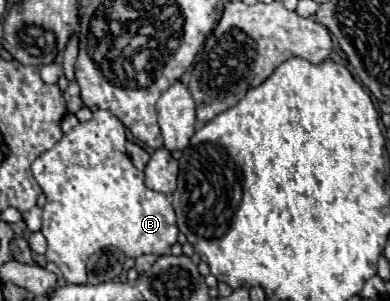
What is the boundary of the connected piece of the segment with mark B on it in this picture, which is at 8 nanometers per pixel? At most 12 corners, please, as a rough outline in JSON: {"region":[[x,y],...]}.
{"region":[[95,111],[31,163],[47,261],[87,283],[103,247],[169,255],[167,195]]}

